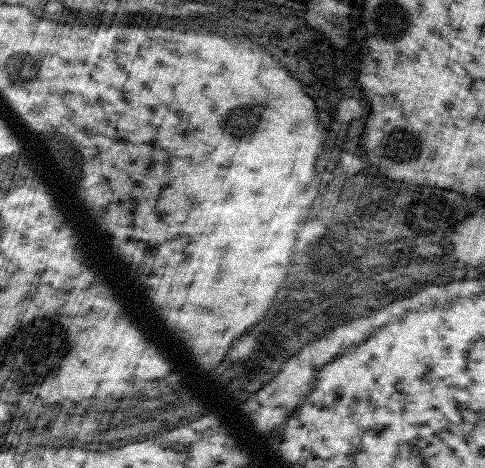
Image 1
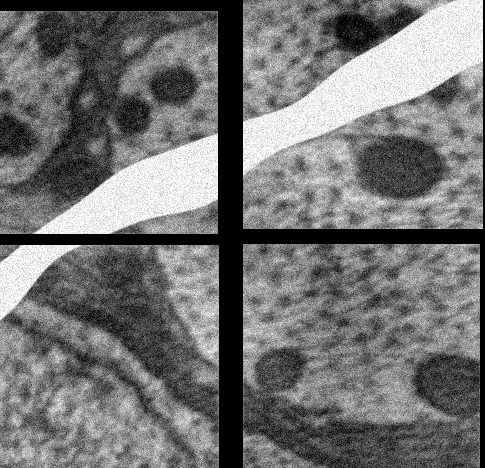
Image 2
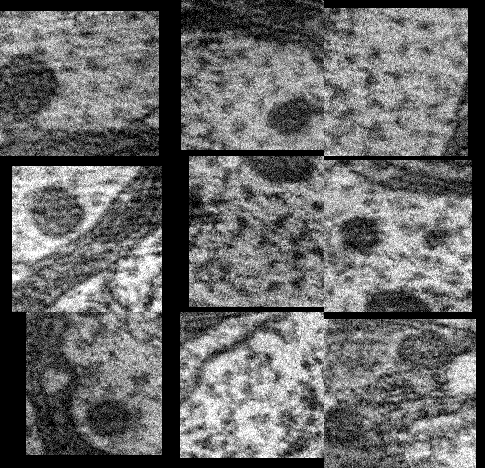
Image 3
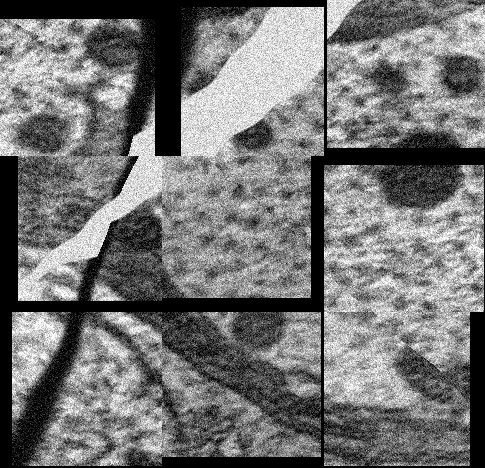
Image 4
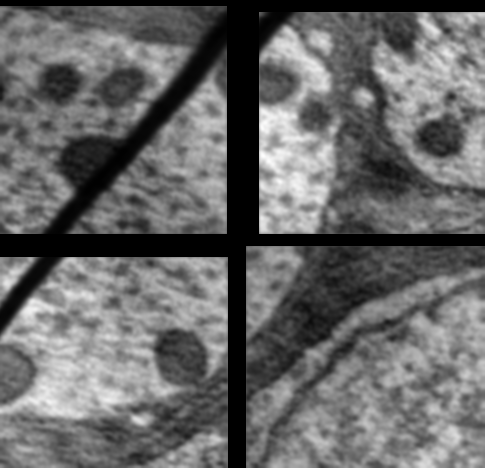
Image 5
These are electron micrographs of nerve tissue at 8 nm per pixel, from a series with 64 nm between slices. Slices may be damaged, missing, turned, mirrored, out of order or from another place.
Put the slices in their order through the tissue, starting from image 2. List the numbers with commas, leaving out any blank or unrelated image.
2, 5, 4, 3, 1

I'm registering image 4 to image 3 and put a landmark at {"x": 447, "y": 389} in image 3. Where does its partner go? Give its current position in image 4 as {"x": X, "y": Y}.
{"x": 26, "y": 216}

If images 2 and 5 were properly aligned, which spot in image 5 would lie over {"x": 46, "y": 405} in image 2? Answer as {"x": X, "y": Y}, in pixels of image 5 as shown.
{"x": 433, "y": 361}

